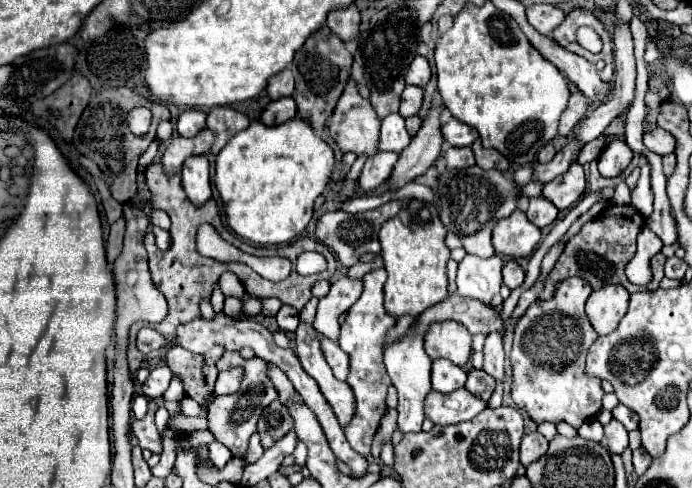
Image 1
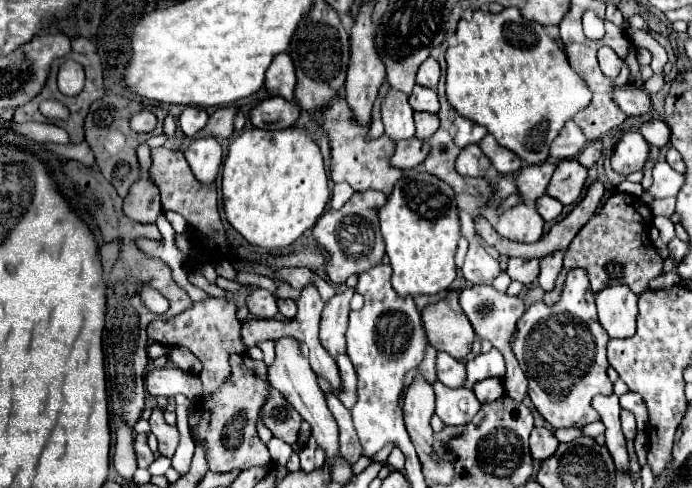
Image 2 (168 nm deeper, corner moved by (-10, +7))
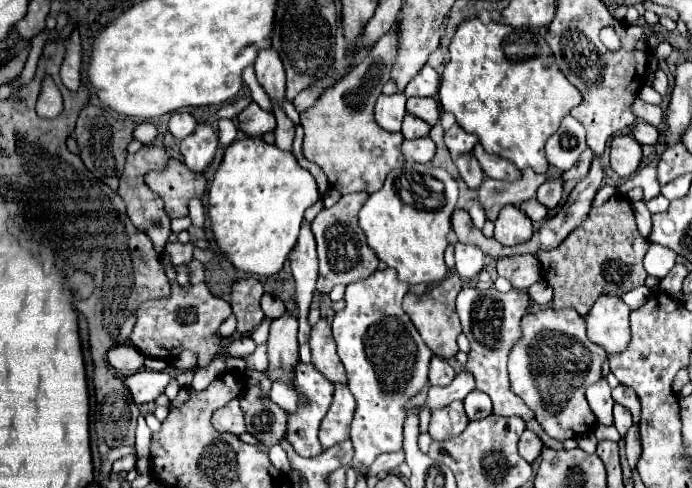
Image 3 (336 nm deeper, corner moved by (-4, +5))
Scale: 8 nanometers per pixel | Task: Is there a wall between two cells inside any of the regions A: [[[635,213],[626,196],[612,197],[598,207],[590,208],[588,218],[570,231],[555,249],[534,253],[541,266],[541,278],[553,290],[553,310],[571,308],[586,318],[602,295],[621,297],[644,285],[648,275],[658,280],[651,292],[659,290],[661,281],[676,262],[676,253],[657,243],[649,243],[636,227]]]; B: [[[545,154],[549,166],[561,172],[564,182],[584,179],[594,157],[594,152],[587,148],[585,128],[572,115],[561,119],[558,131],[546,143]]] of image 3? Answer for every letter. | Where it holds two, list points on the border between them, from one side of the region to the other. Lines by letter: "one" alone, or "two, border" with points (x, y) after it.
A: two, border (651, 243), (642, 259), (642, 266), (647, 275)
B: two, border (587, 148), (579, 155), (570, 168), (561, 172)

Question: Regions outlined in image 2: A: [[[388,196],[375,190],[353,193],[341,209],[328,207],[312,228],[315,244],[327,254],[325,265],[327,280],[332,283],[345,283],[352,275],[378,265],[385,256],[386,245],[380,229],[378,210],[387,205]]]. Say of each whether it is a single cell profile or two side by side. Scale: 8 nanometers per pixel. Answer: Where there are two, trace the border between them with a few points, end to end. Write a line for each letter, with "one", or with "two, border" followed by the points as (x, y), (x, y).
A: one

